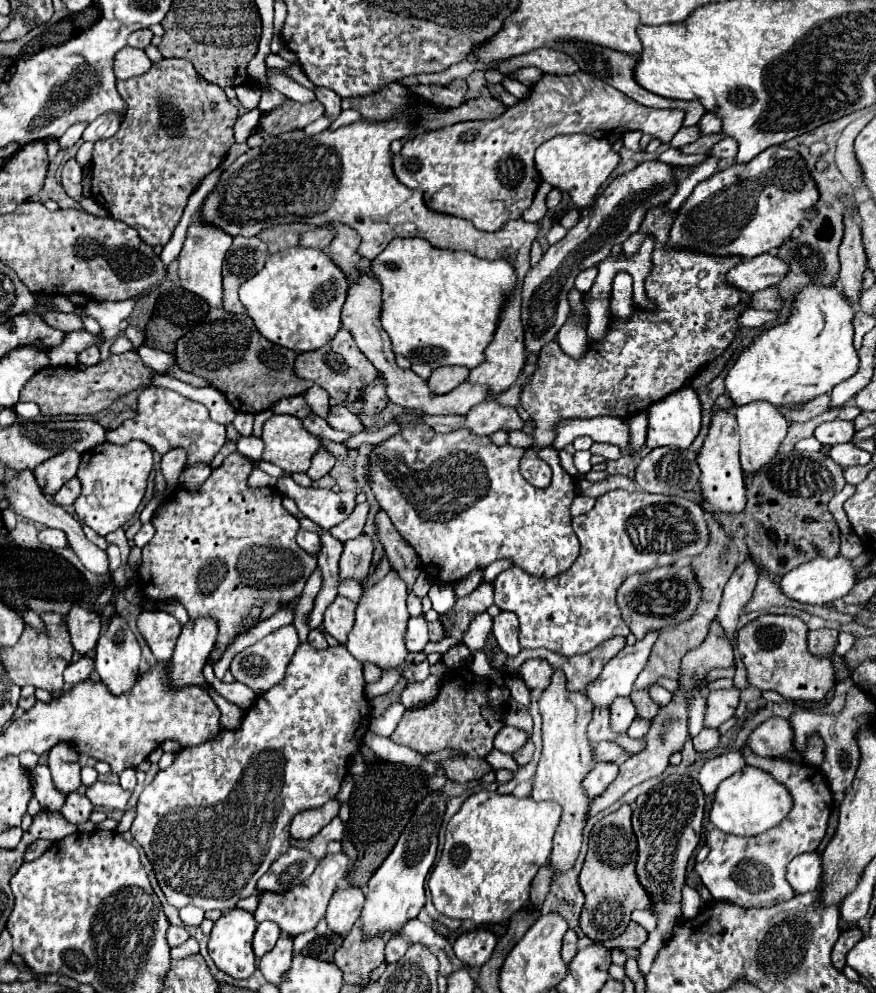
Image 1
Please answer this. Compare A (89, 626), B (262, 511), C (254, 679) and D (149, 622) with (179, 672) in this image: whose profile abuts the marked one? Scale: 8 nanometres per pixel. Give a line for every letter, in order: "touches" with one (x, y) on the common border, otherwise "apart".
A: apart
B: touches (216, 632)
C: apart
D: touches (175, 643)

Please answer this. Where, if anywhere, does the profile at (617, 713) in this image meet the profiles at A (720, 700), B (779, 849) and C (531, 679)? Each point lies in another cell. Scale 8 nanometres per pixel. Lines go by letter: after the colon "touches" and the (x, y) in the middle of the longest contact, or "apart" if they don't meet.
A: apart
B: apart
C: apart

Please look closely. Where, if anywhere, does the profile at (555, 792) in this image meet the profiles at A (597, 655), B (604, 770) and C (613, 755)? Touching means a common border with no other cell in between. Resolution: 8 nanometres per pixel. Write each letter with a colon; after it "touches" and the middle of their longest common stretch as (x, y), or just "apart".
A: touches (566, 681)
B: touches (583, 778)
C: touches (593, 754)

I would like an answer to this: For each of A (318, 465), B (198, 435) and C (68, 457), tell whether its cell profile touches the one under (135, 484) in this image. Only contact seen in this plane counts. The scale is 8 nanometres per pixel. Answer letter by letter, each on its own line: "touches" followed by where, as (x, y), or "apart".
A: apart
B: touches (129, 440)
C: touches (78, 465)

